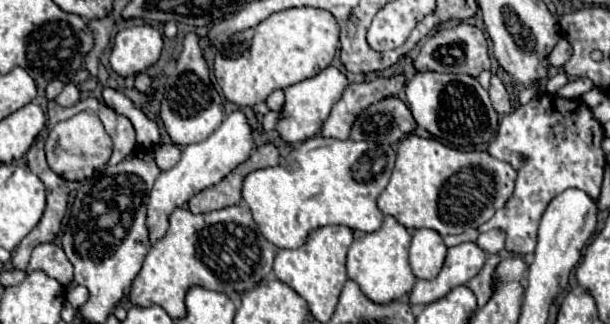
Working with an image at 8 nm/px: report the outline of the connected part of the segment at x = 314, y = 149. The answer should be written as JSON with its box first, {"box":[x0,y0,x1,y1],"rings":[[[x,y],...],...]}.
{"box":[242,137,394,249],"rings":[[[310,137],[294,147],[286,159],[268,169],[244,177],[242,199],[252,211],[262,235],[280,249],[296,249],[306,243],[310,231],[324,225],[346,225],[372,233],[382,225],[382,211],[376,205],[378,193],[388,185],[394,169],[394,151],[382,153],[366,141],[338,141]]]}

